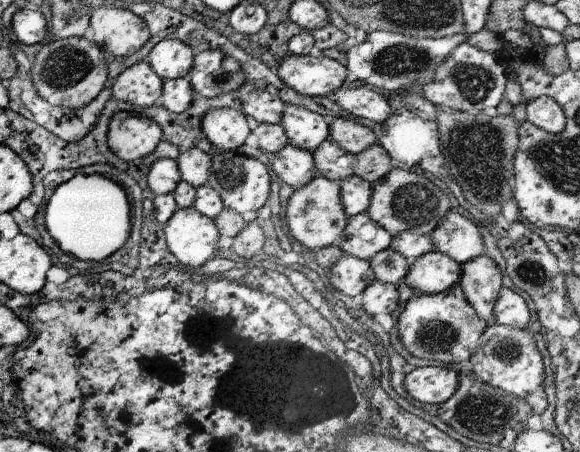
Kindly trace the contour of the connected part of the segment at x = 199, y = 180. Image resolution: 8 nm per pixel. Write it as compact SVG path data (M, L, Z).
M197 147L186 148L185 152L179 153L176 163L183 181L196 188L207 184L212 163L211 154L203 152Z

